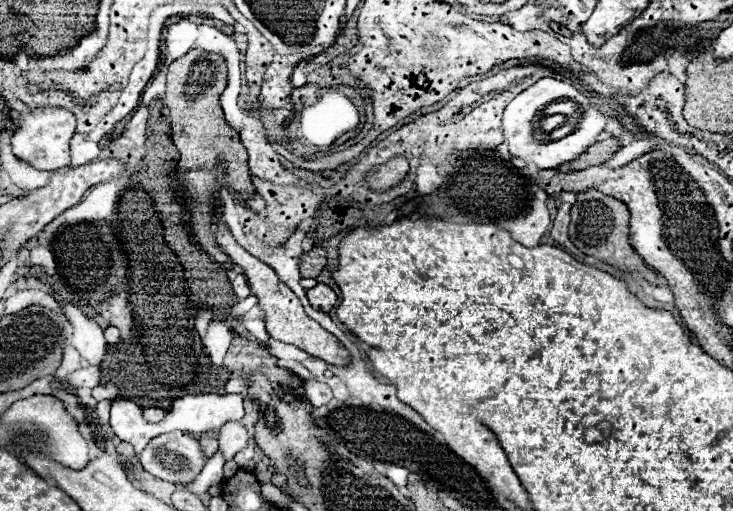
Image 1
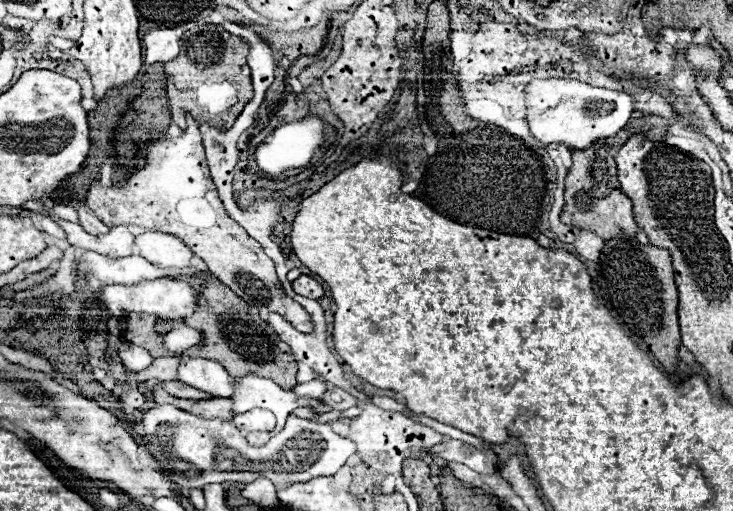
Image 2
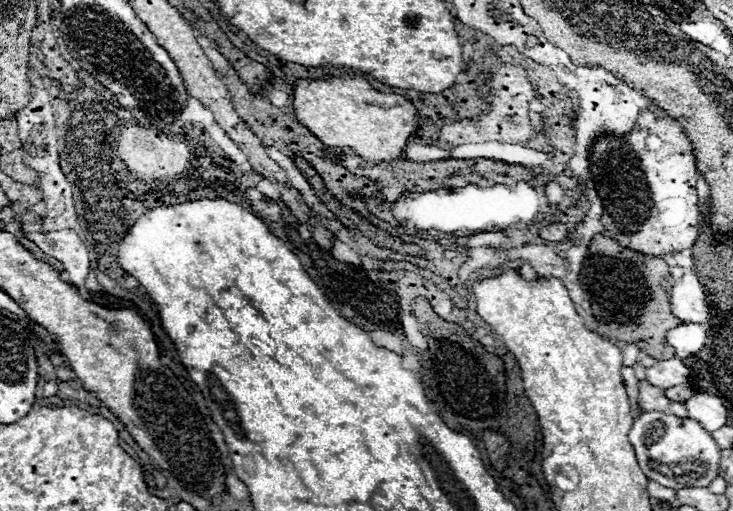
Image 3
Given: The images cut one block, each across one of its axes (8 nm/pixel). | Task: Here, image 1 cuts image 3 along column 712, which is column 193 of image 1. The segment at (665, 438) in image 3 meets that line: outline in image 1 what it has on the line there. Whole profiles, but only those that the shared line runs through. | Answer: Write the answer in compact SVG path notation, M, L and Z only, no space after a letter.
M176 430L152 438L142 450L140 462L142 468L156 478L172 484L186 484L200 474L204 454L198 440Z

